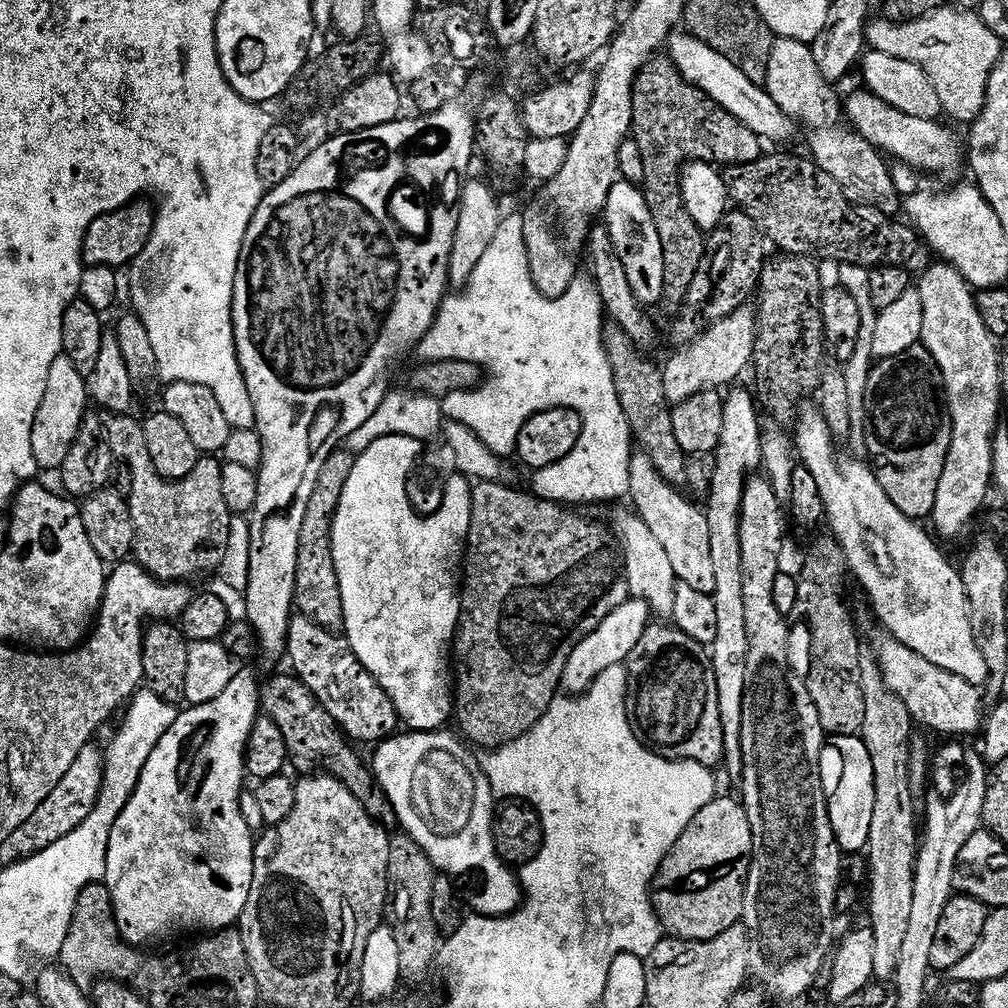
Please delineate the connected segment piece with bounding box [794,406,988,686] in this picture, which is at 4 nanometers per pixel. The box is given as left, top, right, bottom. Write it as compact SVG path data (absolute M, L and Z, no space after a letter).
M801 407L798 412L796 436L794 432L794 448L798 460L803 467L814 474L814 482L818 482L818 494L822 494L826 524L829 524L834 536L845 554L847 571L864 587L872 608L878 619L884 623L883 631L892 639L902 642L914 654L926 658L926 662L934 662L942 670L950 674L958 674L958 678L966 678L966 682L977 686L988 683L988 667L986 658L982 658L982 650L978 650L978 642L974 642L974 630L970 626L970 606L966 598L966 586L959 567L956 568L944 557L944 552L928 537L923 523L910 519L882 490L875 471L863 459L851 455L839 456L836 453L838 444L832 440L826 420L819 407Z

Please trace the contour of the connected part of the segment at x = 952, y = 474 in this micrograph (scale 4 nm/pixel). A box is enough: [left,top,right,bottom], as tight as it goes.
[918,262,1002,536]

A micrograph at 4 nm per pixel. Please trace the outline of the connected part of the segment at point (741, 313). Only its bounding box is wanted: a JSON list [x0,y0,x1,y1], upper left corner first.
[663,306,756,406]

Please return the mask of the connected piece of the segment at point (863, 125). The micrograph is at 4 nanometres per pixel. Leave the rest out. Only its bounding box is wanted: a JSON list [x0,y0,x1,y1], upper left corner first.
[846,90,962,172]

